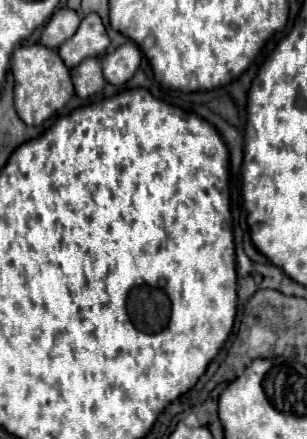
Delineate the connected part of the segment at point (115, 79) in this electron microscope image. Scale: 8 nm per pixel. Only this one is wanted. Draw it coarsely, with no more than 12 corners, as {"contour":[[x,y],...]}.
{"contour":[[129,40],[101,58],[105,80],[121,86],[141,64],[141,50]]}

